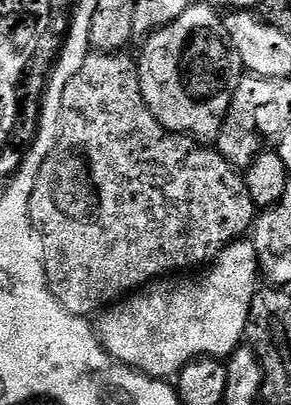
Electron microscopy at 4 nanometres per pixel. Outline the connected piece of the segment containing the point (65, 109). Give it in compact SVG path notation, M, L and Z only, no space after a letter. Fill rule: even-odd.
M126 53L87 54L84 65L80 65L78 72L70 78L62 94L58 139L54 143L52 153L48 153L44 165L40 165L40 173L36 177L36 185L30 198L30 219L34 222L34 230L38 232L42 248L45 250L46 280L56 301L60 301L60 305L68 309L68 313L83 317L93 316L148 283L173 276L175 273L189 272L186 271L189 267L201 268L213 263L229 243L239 242L245 236L242 234L245 231L247 234L253 228L255 218L256 208L246 188L243 172L239 168L233 167L213 146L203 145L199 140L191 139L189 135L177 135L175 131L169 131L164 125L160 125L160 121L156 121L142 96L138 65L133 58L129 59Z

